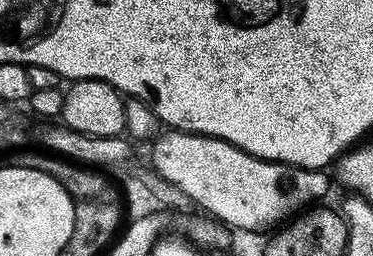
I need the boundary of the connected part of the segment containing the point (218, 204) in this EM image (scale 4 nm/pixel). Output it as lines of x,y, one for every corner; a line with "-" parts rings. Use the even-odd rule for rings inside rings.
167,129
153,139
152,145
154,147
150,150
150,162
154,165
153,173
168,184
176,184
185,195
191,197
198,210
202,209
199,211
235,231
269,231
295,217
303,208
325,199
322,197
330,186
322,170
306,170
303,166
290,166
287,162
270,162
267,158
258,158
236,148
231,142
209,138
207,134
190,134
186,130

